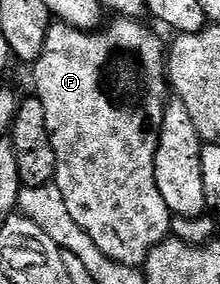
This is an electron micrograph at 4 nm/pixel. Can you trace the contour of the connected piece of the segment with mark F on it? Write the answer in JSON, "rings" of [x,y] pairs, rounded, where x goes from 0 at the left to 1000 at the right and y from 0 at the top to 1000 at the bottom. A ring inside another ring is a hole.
{"rings":[[[618,67],[514,70],[518,85],[468,92],[436,109],[350,109],[336,95],[305,95],[295,81],[250,77],[218,102],[218,130],[200,158],[200,187],[150,222],[155,306],[164,342],[200,370],[200,426],[218,426],[218,468],[236,496],[236,525],[255,525],[255,609],[245,644],[282,683],[277,725],[327,750],[327,778],[436,849],[455,891],[509,905],[509,919],[545,919],[545,933],[645,940],[664,923],[664,894],[709,863],[727,863],[773,827],[773,775],[782,768],[764,722],[745,722],[745,694],[727,694],[727,665],[709,665],[709,595],[700,556],[718,521],[718,454],[736,444],[736,415],[755,394],[764,359],[764,180],[736,151],[659,95],[659,77]]]}

